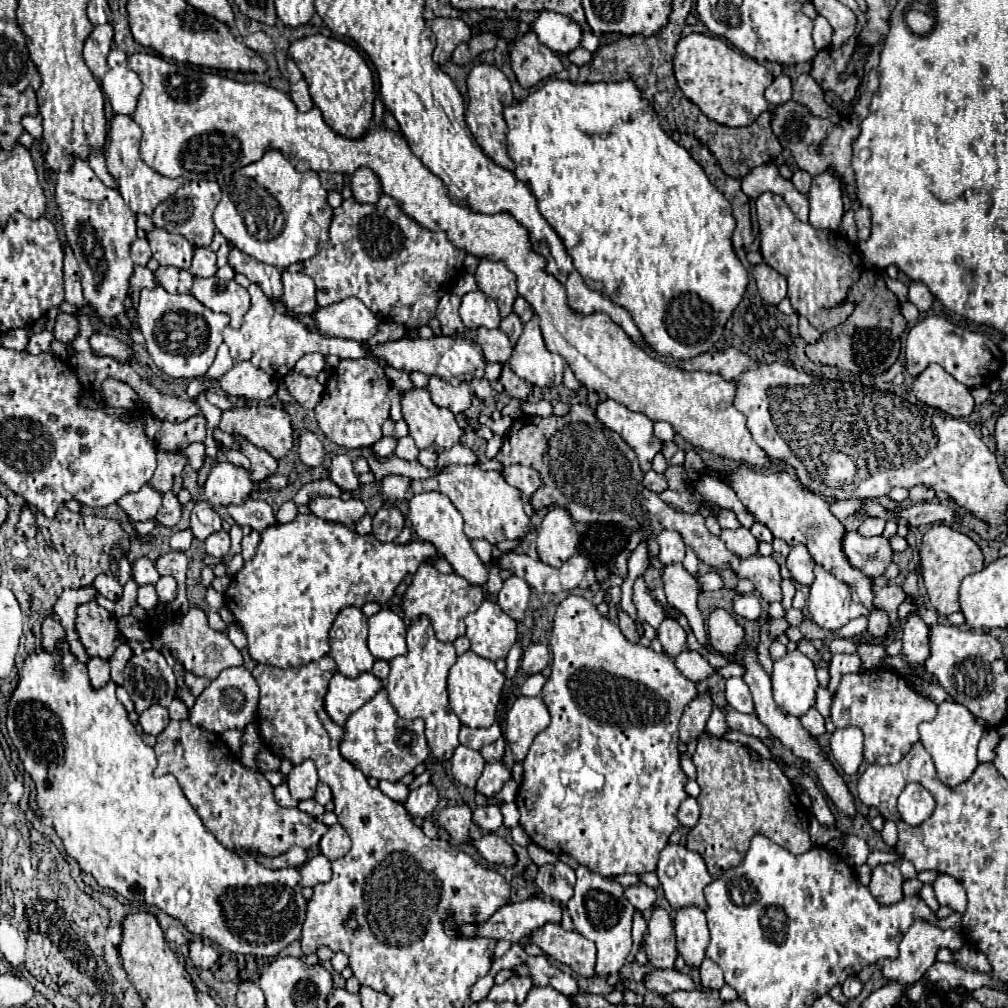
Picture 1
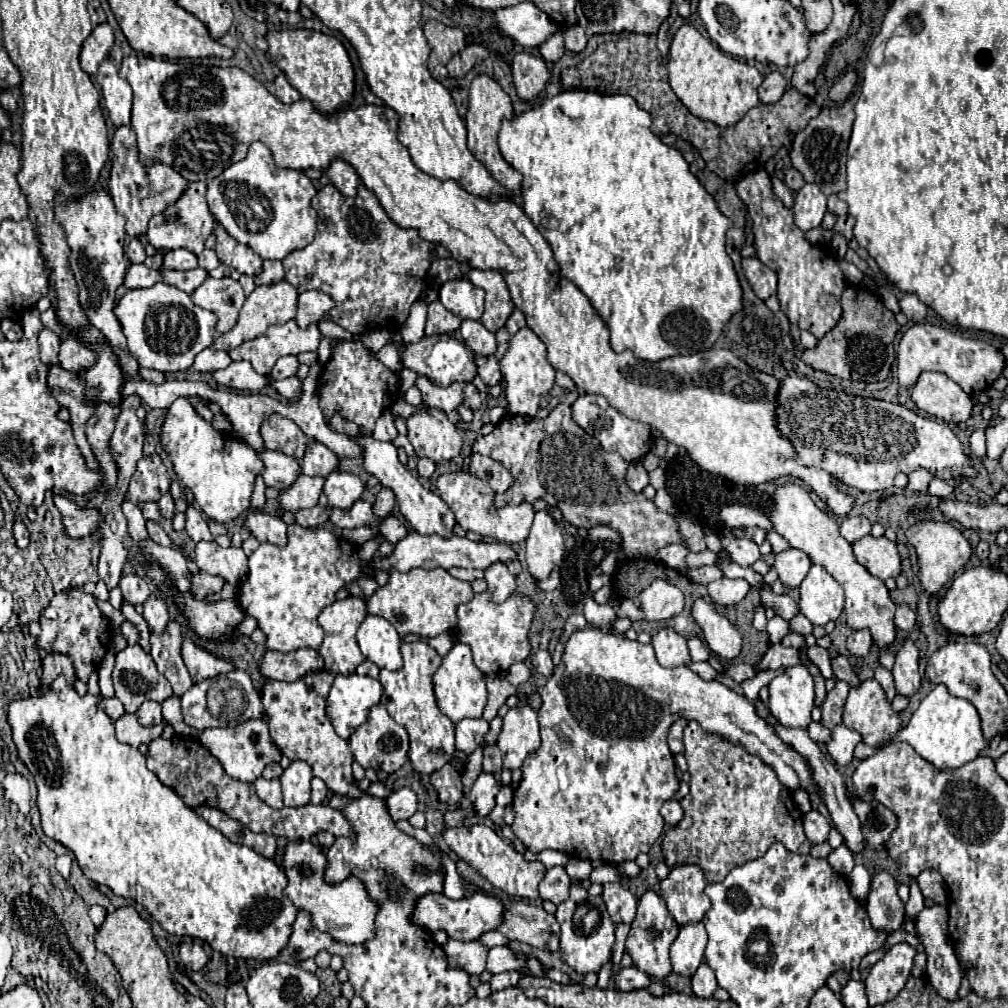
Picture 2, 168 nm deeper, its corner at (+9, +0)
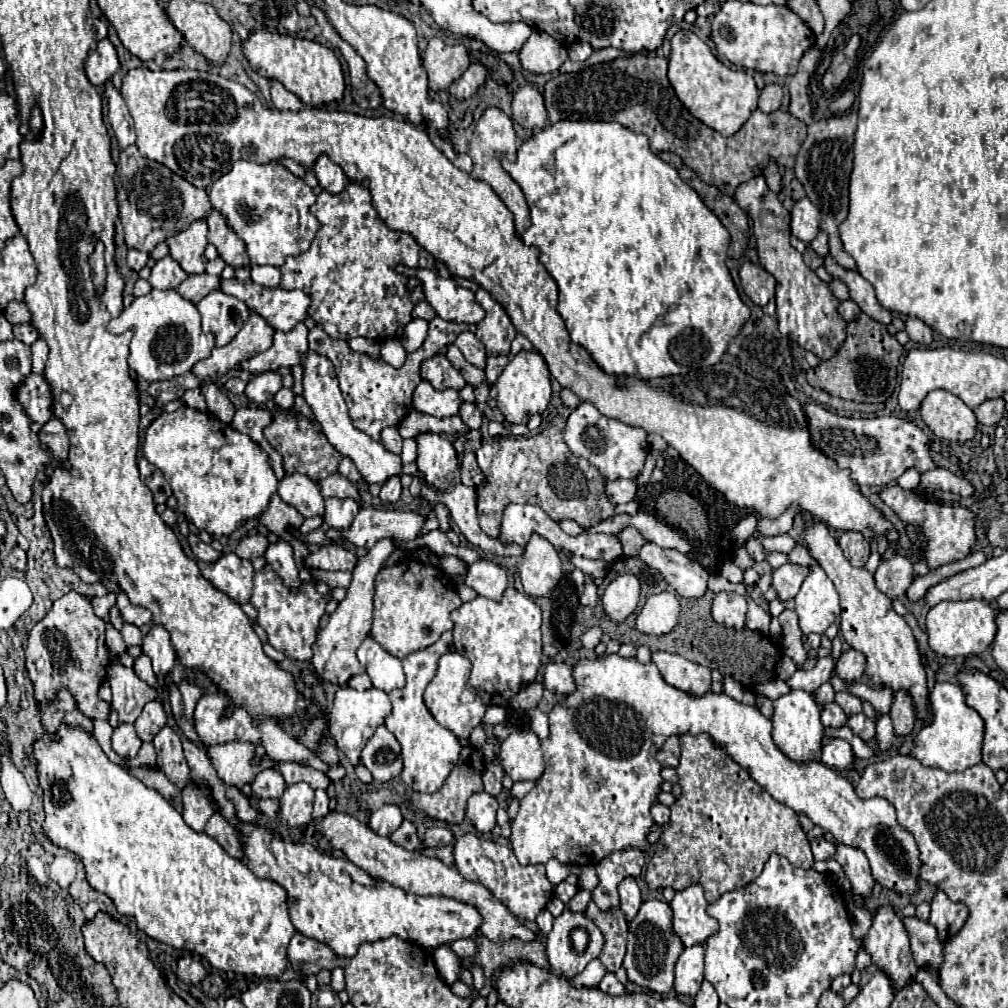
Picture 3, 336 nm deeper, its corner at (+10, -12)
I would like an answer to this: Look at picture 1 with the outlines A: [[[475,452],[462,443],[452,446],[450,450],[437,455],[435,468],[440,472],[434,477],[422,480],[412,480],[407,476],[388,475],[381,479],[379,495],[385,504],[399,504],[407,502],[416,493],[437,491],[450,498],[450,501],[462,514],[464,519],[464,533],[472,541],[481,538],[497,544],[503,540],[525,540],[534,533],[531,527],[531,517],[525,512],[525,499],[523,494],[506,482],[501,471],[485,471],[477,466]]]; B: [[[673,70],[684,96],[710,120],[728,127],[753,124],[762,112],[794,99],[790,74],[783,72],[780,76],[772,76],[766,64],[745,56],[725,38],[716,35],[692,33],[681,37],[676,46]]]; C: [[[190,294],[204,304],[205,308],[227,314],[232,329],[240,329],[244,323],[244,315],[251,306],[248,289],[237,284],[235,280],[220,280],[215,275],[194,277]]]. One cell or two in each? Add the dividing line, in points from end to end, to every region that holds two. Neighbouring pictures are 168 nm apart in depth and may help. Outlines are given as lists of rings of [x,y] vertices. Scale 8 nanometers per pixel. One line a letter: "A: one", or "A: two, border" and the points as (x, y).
A: two, border (476, 465), (453, 464), (447, 465), (440, 470)
B: two, border (774, 77), (764, 90), (765, 99), (772, 107)
C: one

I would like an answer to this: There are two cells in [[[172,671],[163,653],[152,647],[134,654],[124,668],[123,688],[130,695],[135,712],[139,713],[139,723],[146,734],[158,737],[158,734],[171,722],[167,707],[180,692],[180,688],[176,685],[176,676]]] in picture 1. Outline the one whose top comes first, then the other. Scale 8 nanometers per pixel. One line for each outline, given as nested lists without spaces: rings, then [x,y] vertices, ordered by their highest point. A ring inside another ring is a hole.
[[[152,647],[128,660],[123,671],[123,688],[130,695],[136,713],[155,703],[168,707],[179,696],[180,688],[172,671],[163,653]]]
[[[155,703],[139,713],[139,723],[146,734],[158,737],[160,732],[163,732],[166,725],[171,722],[167,707]]]

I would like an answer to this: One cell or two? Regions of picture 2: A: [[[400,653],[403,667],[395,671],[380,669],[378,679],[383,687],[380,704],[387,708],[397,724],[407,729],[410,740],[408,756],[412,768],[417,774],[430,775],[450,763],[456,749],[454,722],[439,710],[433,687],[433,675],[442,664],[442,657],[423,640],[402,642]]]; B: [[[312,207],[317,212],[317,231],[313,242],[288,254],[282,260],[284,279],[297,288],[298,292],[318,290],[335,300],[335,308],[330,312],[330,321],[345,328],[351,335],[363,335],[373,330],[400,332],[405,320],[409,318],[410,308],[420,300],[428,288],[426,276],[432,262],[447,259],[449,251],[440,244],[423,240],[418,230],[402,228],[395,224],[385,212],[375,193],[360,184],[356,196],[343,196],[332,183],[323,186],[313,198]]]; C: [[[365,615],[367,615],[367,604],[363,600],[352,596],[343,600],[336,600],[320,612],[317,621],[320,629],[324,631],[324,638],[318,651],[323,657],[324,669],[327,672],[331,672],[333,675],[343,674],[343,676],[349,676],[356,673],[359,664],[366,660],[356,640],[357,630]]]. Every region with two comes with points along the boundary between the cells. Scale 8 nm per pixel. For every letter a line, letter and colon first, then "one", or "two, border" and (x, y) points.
A: one
B: one
C: one

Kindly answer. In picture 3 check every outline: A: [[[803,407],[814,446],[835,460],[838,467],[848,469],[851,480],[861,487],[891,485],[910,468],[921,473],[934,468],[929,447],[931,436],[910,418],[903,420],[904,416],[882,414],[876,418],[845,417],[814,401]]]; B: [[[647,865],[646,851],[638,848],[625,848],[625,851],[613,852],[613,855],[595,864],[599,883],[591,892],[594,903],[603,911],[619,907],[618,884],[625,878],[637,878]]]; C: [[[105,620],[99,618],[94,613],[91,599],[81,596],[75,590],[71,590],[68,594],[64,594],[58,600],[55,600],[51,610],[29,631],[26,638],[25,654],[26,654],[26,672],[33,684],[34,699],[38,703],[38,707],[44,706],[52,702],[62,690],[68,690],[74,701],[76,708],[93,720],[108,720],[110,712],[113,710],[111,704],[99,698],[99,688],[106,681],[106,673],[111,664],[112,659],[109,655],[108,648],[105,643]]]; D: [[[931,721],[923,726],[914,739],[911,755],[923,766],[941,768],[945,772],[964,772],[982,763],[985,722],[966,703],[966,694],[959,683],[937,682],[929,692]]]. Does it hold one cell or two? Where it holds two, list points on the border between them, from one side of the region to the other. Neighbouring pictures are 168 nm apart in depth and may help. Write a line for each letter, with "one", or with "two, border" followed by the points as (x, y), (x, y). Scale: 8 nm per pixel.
A: one
B: one
C: one
D: one

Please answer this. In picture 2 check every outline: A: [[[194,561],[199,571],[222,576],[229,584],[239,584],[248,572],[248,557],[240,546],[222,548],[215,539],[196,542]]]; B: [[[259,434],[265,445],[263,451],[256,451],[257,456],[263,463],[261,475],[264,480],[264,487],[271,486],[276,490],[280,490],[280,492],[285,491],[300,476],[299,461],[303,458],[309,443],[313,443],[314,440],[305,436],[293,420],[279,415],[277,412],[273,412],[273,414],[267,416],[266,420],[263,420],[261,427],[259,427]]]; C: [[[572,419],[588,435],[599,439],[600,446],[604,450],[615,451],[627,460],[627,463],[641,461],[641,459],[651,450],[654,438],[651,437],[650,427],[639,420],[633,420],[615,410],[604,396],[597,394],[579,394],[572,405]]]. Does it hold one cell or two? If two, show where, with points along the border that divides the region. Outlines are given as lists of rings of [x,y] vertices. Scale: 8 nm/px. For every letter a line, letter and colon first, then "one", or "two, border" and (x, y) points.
A: one
B: two, border (265, 448), (282, 451), (287, 455), (293, 456), (298, 461)
C: one

